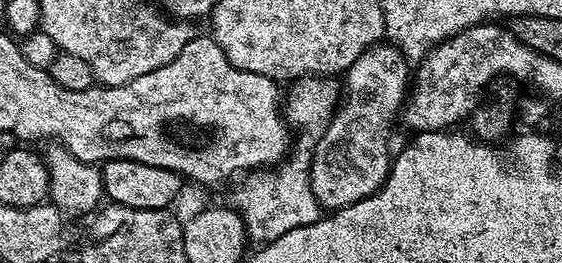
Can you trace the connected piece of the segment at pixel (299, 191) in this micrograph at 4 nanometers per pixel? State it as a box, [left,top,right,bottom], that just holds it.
[233,148,324,242]

